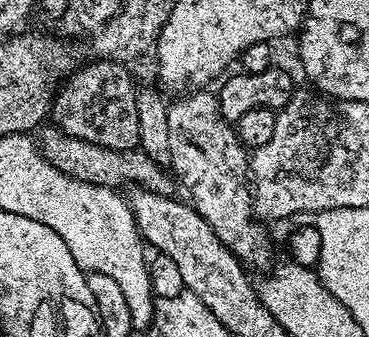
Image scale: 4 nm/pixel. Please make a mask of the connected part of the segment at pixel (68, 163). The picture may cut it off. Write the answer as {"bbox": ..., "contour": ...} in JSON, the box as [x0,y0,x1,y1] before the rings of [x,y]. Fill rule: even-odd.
{"bbox":[37,125,177,196],"contour":[[[54,125],[40,126],[37,131],[37,142],[39,150],[54,167],[61,169],[61,173],[77,181],[89,181],[93,185],[112,189],[123,189],[123,186],[128,183],[128,188],[131,189],[142,189],[158,195],[174,196],[176,194],[177,183],[169,174],[168,168],[162,163],[153,161],[153,157],[149,157],[142,149],[121,149],[120,151],[105,149],[101,145],[81,141],[81,137],[66,135]]]}

